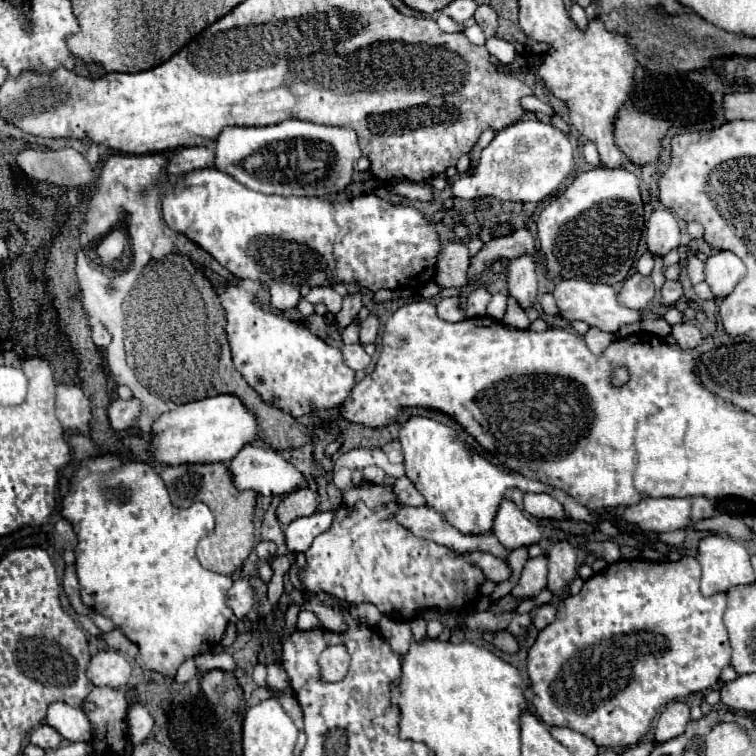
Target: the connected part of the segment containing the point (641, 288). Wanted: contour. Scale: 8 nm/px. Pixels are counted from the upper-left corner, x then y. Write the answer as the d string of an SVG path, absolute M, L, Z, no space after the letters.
M634 273L628 277L620 289L620 303L632 309L644 309L652 297L654 297L654 283L652 277L644 277L640 273Z

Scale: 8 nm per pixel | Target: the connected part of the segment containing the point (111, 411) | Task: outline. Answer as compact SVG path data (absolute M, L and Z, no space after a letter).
M116 399L110 403L108 407L108 421L112 425L114 431L122 431L128 429L130 425L134 425L134 419L140 413L140 401L138 399Z

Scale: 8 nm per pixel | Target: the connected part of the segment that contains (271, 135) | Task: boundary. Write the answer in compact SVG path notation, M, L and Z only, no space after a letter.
M290 119L272 127L226 127L214 141L212 167L252 191L324 197L352 181L352 163L360 155L354 131Z

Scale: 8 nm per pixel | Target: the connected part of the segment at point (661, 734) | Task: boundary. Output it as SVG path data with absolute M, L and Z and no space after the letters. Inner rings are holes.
M678 701L668 703L668 707L660 713L660 719L656 723L654 741L656 743L664 743L664 741L670 741L670 739L682 735L688 721L690 721L688 705L678 703ZM672 705L676 705L676 707L672 707Z

